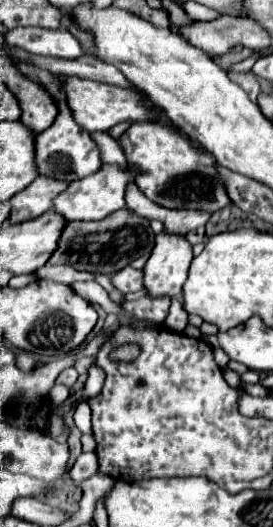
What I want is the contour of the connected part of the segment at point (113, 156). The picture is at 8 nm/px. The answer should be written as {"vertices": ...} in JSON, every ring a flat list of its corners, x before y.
{"vertices":[[91,133,91,137,93,141,97,141,103,165,121,165,121,167,127,165,121,145,109,133]]}

